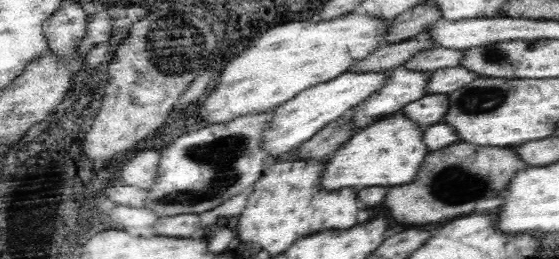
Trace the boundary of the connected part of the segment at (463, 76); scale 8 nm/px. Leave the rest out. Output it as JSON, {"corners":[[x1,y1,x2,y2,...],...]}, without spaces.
{"corners":[[460,66,441,68,430,72,427,82,423,90,428,95,449,94,463,85,470,84,472,80,476,80,479,76,472,71,463,70]]}

